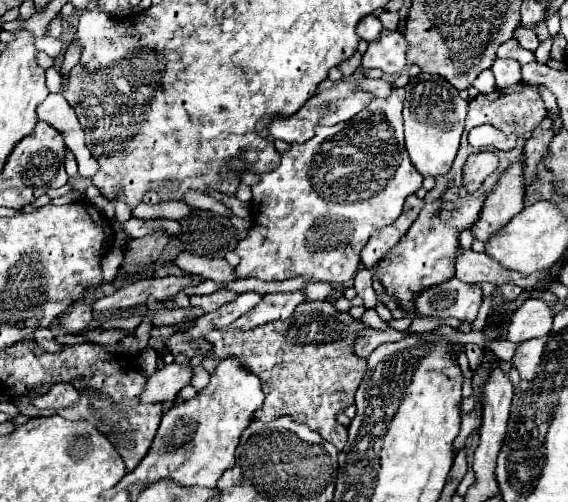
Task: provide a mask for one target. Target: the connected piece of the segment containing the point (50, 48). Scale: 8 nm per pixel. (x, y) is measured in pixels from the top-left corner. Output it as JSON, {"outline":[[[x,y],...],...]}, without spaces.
{"outline":[[[46,36],[44,40],[36,40],[36,48],[46,52],[52,58],[58,58],[62,52],[62,38],[54,38],[54,36]]]}

